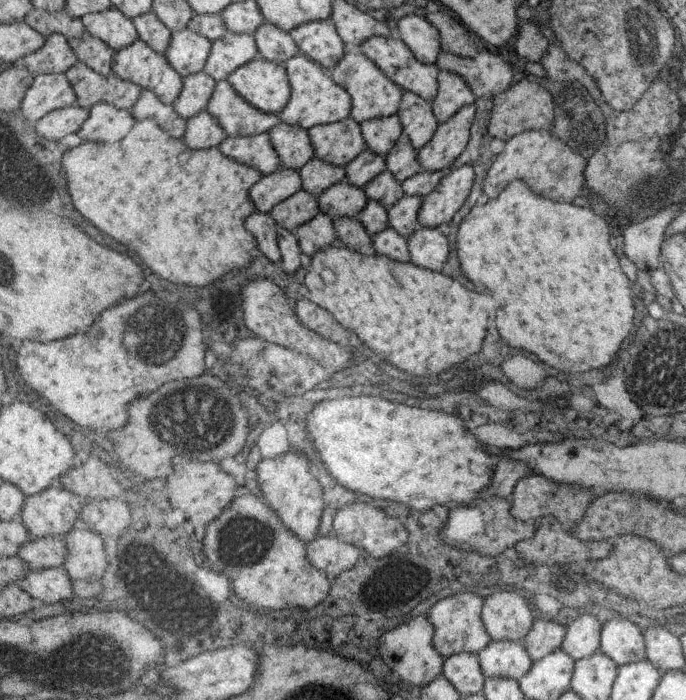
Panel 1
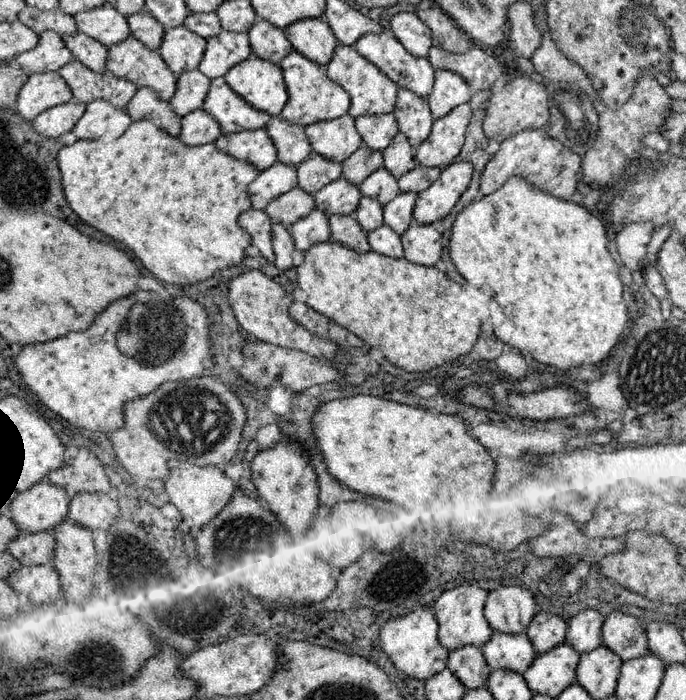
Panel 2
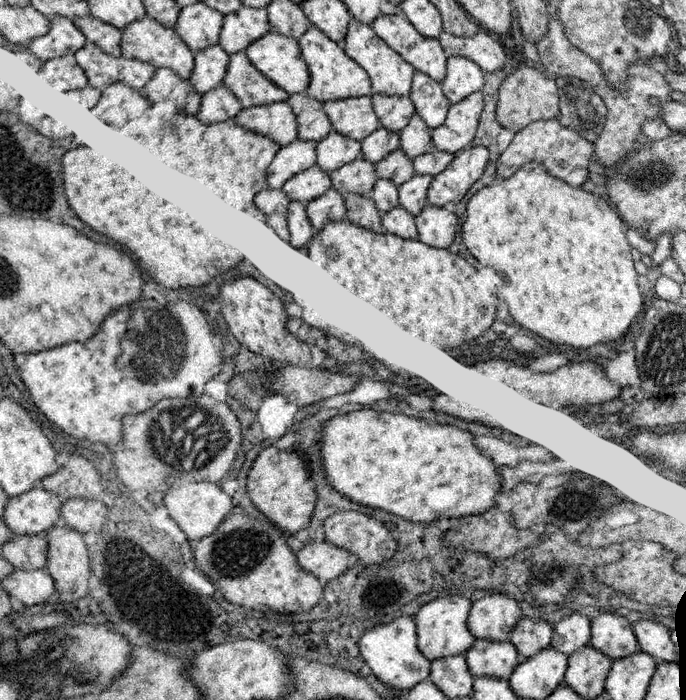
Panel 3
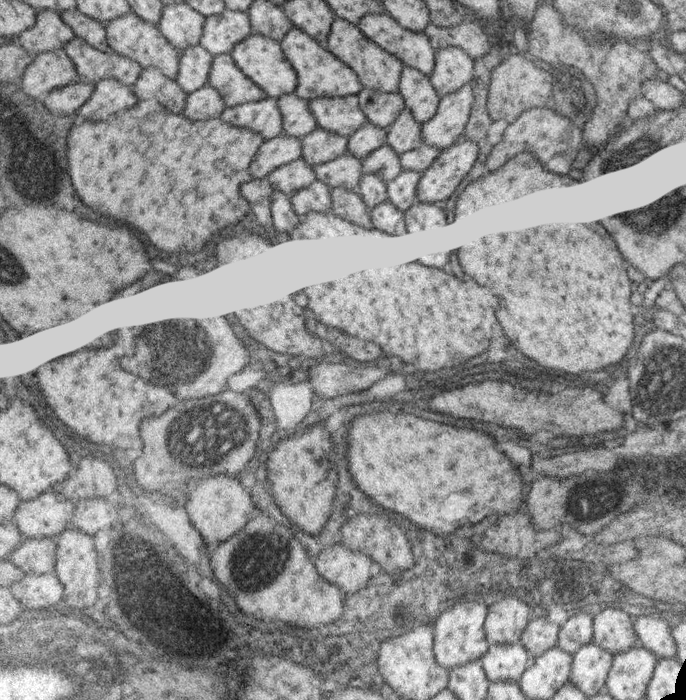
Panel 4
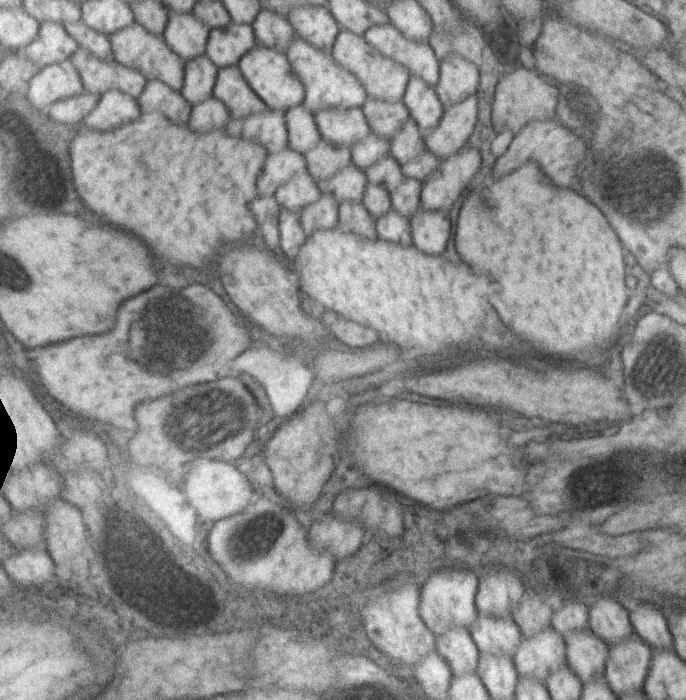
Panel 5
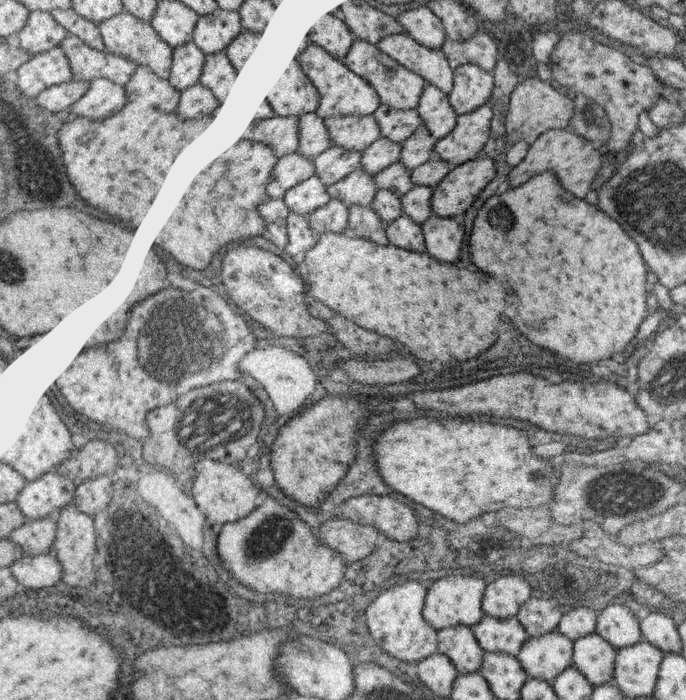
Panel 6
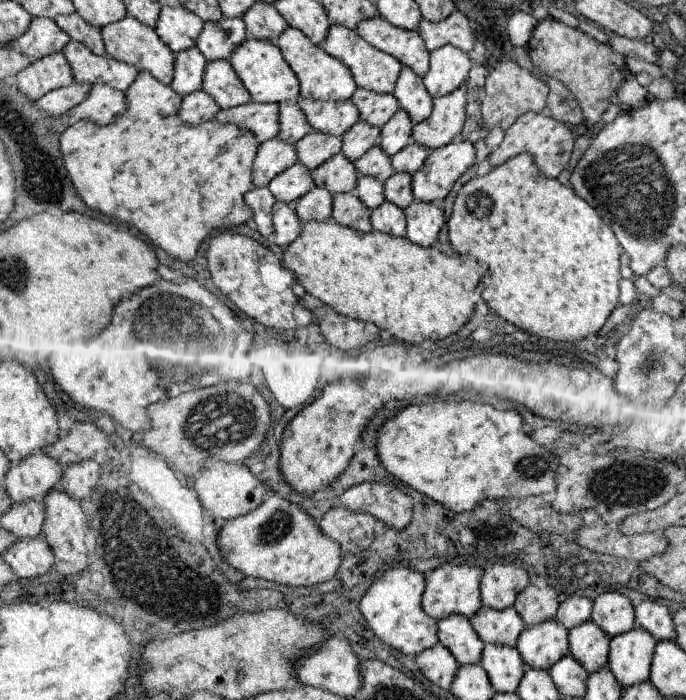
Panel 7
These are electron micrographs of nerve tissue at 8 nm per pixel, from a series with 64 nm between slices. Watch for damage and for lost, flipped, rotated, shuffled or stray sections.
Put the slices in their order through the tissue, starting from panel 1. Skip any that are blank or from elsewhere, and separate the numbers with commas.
1, 2, 3, 4, 5, 6, 7

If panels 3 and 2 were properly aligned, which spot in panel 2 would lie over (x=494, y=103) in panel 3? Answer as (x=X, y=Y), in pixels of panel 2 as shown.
(x=483, y=112)

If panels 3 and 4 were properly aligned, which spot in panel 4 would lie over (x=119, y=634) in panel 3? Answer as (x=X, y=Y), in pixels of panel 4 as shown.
(x=132, y=647)

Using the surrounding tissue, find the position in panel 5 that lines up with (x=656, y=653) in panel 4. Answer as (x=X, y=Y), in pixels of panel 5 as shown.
(x=655, y=650)

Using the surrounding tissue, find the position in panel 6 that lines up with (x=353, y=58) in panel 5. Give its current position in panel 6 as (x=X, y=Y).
(x=367, y=70)

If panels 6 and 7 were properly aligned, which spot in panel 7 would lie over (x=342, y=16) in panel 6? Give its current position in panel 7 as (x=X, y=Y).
(x=321, y=3)

